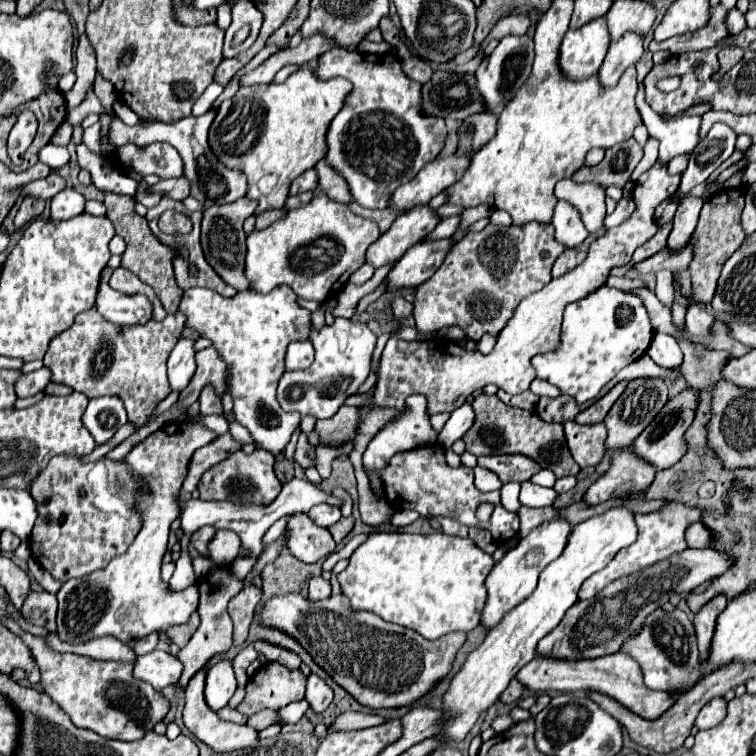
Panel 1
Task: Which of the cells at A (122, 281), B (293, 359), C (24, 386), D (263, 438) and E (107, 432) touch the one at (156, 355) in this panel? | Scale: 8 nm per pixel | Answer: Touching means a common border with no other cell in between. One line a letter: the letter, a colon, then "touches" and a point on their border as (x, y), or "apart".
A: touches (160, 320)
B: apart
C: touches (49, 371)
D: touches (184, 317)
E: touches (119, 399)

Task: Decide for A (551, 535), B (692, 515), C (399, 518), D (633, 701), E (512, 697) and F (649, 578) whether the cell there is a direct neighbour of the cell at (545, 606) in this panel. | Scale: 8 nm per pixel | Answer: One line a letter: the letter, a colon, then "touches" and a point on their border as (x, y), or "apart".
A: touches (536, 583)
B: touches (613, 556)
C: apart
D: touches (524, 665)
E: touches (505, 688)
F: touches (555, 626)

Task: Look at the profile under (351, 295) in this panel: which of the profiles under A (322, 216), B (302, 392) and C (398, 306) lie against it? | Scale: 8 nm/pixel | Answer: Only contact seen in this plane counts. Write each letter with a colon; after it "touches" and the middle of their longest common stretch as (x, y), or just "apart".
A: touches (340, 289)
B: touches (345, 317)
C: apart

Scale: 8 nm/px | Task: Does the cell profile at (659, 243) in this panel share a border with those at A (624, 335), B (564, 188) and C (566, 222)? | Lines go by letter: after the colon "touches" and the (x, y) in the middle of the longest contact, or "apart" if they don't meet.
A: apart
B: apart
C: apart

